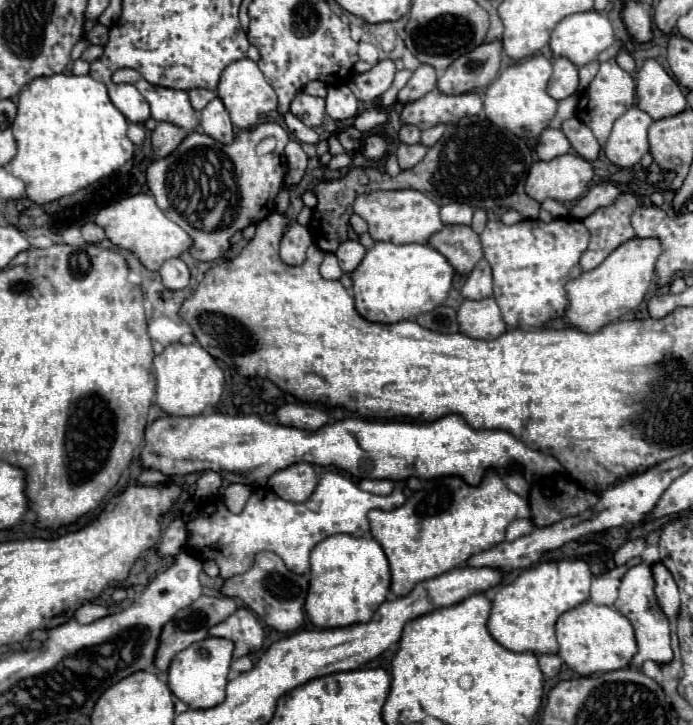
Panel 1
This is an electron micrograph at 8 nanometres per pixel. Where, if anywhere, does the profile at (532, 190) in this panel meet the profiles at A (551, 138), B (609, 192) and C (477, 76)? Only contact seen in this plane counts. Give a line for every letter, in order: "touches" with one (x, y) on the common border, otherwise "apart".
A: touches (556, 156)
B: touches (583, 195)
C: apart

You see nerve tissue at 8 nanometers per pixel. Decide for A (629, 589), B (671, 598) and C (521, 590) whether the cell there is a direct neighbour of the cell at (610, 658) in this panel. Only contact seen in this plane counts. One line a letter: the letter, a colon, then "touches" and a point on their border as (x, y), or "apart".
A: touches (633, 633)
B: apart
C: touches (558, 618)

